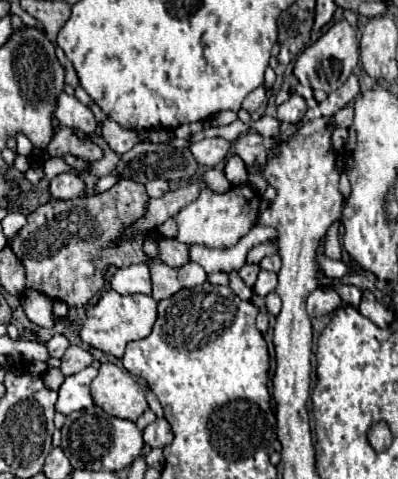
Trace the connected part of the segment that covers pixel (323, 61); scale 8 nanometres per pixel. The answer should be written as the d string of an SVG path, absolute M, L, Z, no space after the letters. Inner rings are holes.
M338 21L334 23L328 33L324 33L314 45L306 47L302 55L296 59L294 65L294 75L298 77L300 83L308 83L312 89L322 89L326 93L336 91L352 73L352 69L358 65L358 37L354 27L348 21Z

